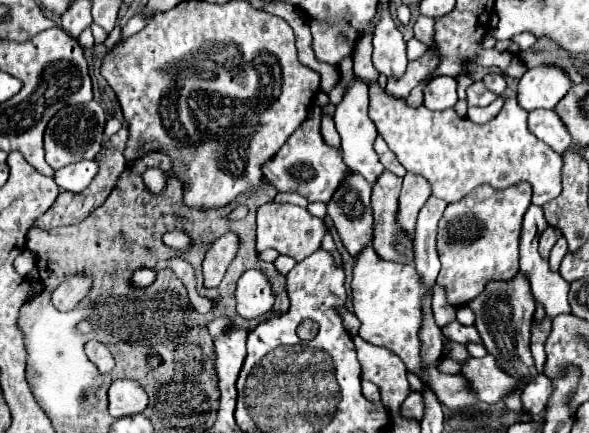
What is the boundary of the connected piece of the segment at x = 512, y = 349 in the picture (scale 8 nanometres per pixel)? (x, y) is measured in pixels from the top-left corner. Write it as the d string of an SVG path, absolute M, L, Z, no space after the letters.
M517 272L513 280L489 280L485 290L469 302L469 308L477 316L475 328L481 334L487 354L497 360L497 366L503 372L523 384L529 384L537 376L537 370L533 366L533 356L529 350L529 330L535 312L535 300L527 276L523 276L523 272Z

